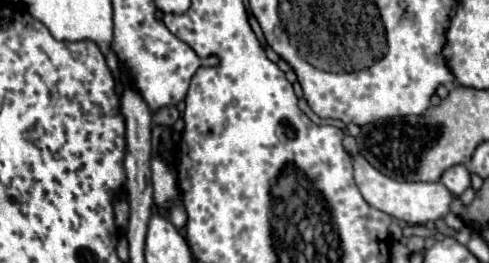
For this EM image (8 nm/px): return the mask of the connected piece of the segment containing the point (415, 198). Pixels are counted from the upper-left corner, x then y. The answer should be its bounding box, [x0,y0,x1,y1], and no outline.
[354,154,452,224]

